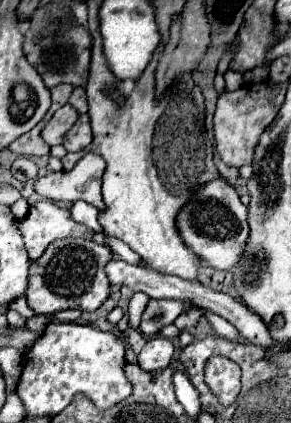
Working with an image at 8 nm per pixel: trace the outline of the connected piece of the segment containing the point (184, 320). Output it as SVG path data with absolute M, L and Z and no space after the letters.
M192 308L190 312L186 312L186 314L178 316L178 318L176 318L176 322L174 322L174 326L178 326L180 330L188 330L188 328L194 328L200 316L202 316L202 312L200 312L198 308Z

